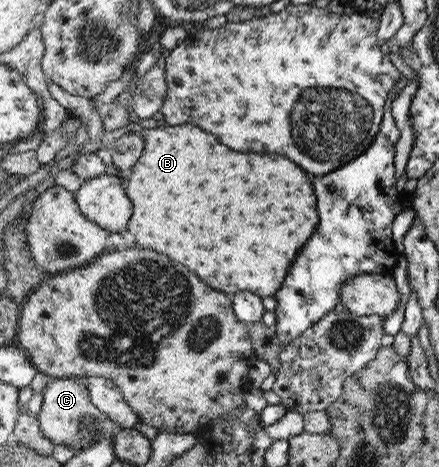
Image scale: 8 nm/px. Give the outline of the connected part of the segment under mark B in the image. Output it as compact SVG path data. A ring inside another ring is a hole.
M195 124L168 125L154 130L138 128L145 136L144 158L128 179L129 196L136 204L130 230L144 248L158 250L198 272L206 284L220 292L247 290L265 299L274 296L296 258L296 252L310 238L318 224L316 196L304 170L278 154L234 152L218 142L214 134Z

